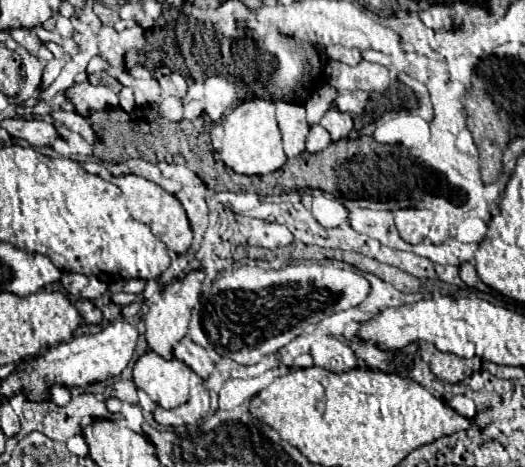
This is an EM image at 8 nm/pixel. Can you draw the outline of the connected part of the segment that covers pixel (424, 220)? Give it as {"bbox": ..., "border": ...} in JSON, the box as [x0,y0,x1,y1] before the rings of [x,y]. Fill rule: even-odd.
{"bbox":[395,210,433,244],"border":[[[397,210],[395,212],[395,226],[399,236],[407,244],[419,244],[425,240],[429,226],[433,220],[433,212],[429,210]]]}

